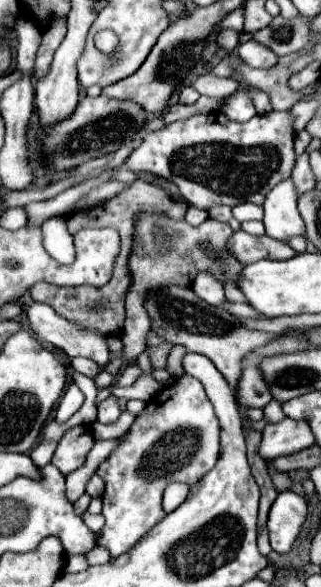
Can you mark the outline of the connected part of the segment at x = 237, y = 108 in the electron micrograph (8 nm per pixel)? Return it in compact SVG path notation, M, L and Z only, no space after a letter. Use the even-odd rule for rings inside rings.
M239 89L239 93L235 93L231 97L231 101L225 105L223 113L229 117L229 119L235 119L235 121L247 121L255 115L255 107L253 103L249 101L249 89Z

